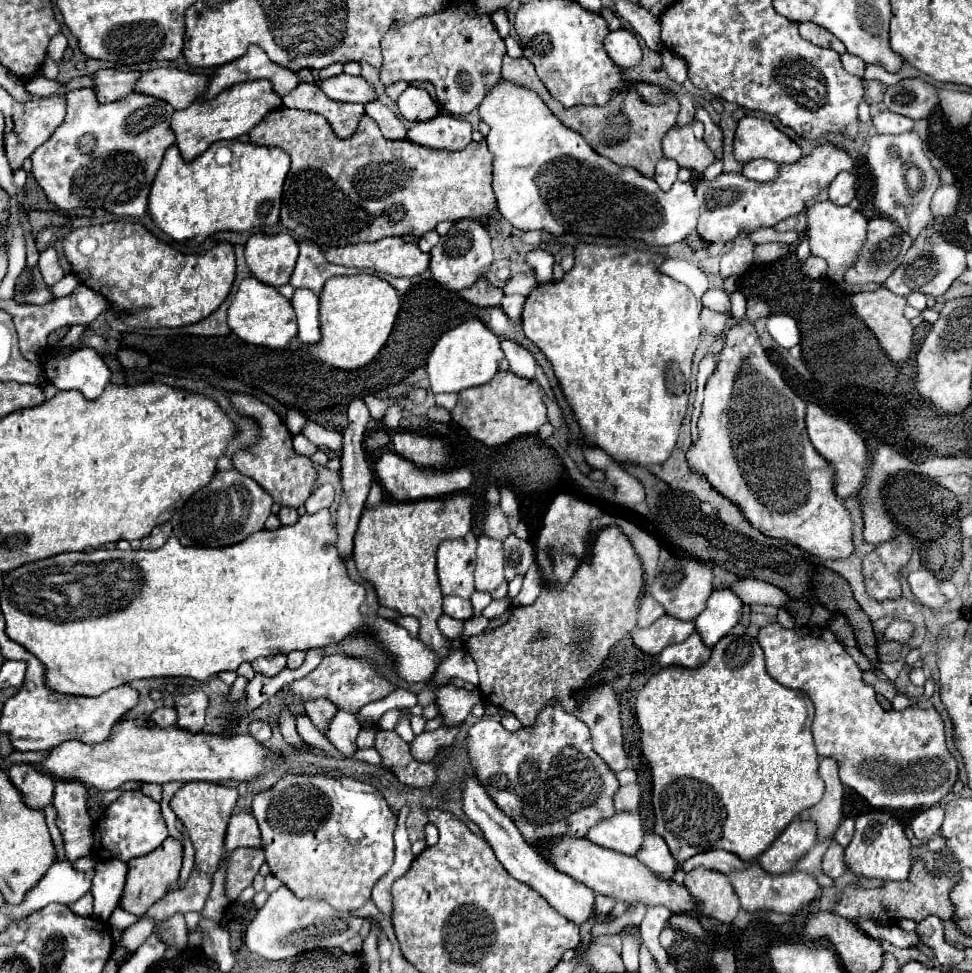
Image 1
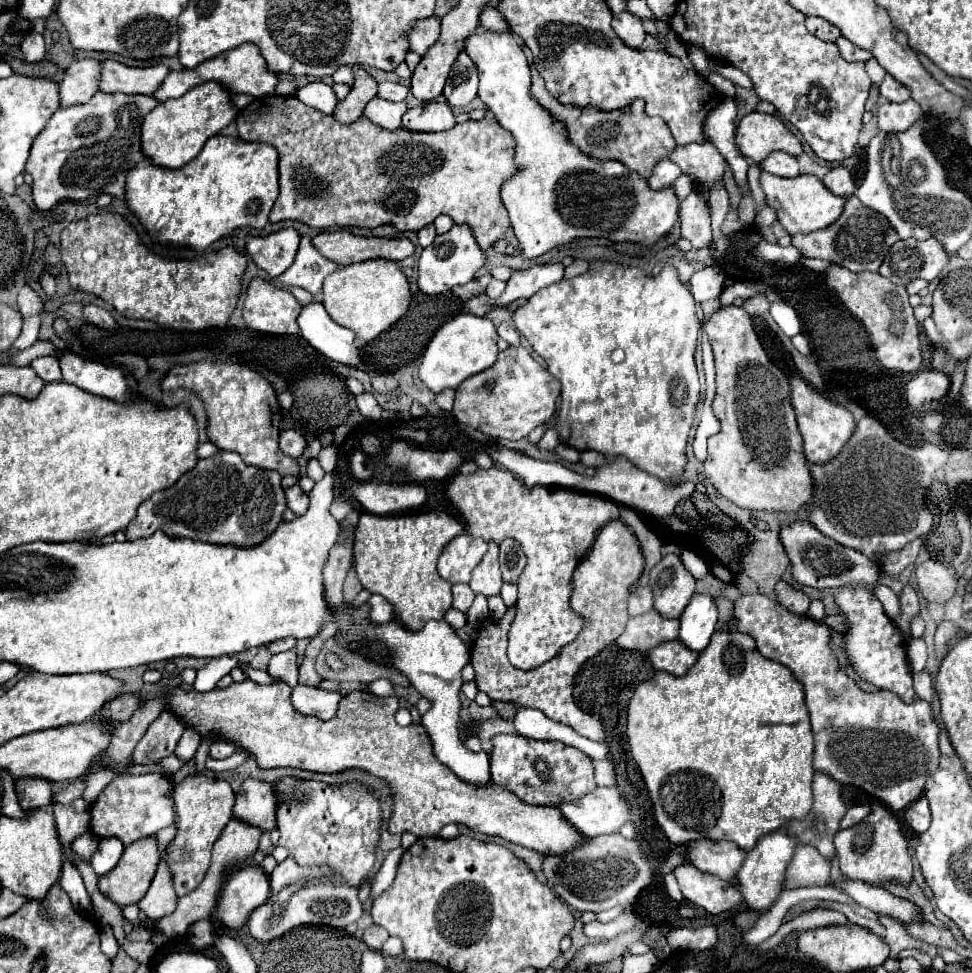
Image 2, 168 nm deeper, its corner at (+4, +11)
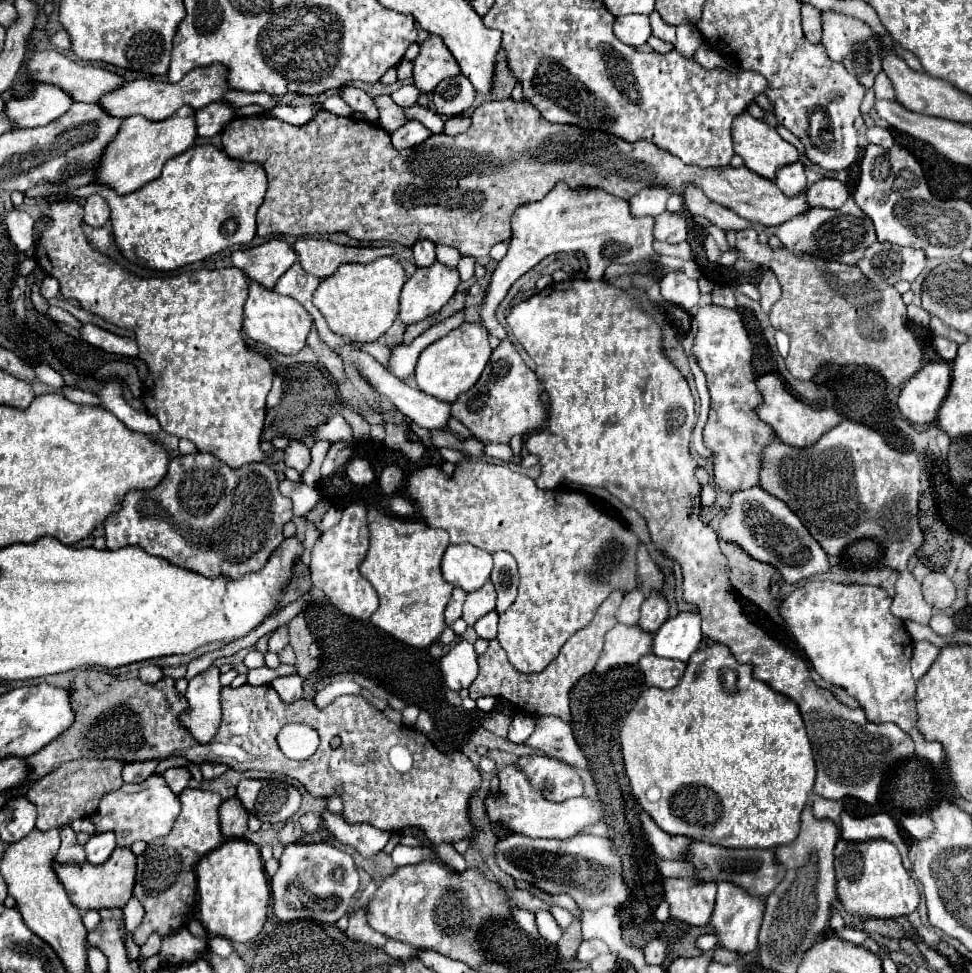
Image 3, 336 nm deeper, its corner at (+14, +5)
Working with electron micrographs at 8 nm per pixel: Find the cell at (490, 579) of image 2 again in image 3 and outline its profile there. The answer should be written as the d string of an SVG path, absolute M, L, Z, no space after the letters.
M488 580L482 588L470 592L470 594L466 596L462 618L466 620L468 626L472 626L480 616L492 612L494 608L496 608L496 592L494 592L494 586L492 586L490 580Z

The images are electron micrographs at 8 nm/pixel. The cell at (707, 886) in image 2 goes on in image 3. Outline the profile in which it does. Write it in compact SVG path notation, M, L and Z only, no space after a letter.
M668 878L664 882L664 898L670 904L670 914L674 918L690 926L704 926L712 918L716 884Z

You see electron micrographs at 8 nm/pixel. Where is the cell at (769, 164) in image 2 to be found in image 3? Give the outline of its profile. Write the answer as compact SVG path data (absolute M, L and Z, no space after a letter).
M792 162L786 166L780 166L776 170L776 178L774 184L788 196L800 194L802 190L806 190L806 176L804 176L804 166L800 162Z

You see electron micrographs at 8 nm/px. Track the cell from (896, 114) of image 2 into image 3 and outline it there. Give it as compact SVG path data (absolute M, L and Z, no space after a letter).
M872 126L866 130L866 136L868 136L868 142L870 144L878 144L882 148L888 148L894 144L892 140L892 134L888 128L882 128L882 126Z

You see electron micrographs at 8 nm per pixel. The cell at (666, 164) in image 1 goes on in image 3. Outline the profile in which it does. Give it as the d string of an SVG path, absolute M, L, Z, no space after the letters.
M650 186L634 194L630 198L630 208L634 216L658 216L666 210L666 202L674 192L670 192L666 186Z

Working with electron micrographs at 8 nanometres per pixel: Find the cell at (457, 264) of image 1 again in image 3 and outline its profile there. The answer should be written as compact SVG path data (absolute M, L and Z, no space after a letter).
M436 260L430 266L416 268L414 276L406 280L400 296L400 318L402 322L414 324L422 318L438 312L456 292L460 274L456 268Z

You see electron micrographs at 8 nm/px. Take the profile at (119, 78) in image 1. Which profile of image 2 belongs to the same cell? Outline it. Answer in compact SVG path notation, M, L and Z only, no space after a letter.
M78 60L66 68L66 76L60 82L60 108L86 104L98 92L98 60Z

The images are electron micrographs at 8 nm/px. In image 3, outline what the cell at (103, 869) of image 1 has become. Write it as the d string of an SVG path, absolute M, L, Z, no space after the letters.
M106 832L106 834L92 834L92 838L84 846L86 860L90 864L104 864L110 858L110 854L114 852L114 848L116 848L114 834L110 834L110 832Z

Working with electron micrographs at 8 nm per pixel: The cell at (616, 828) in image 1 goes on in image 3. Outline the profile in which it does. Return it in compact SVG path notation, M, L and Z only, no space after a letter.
M512 764L504 766L498 772L498 778L500 778L500 788L498 790L504 796L498 802L494 792L488 794L488 798L486 798L488 818L494 820L494 822L506 824L508 828L512 828L518 834L524 834L524 836L530 836L530 838L566 840L566 838L574 838L576 834L582 834L584 828L602 822L604 816L606 816L602 804L598 800L590 800L586 796L570 798L568 802L548 802L548 800L544 800L542 794L532 790L528 780L526 780L526 776Z

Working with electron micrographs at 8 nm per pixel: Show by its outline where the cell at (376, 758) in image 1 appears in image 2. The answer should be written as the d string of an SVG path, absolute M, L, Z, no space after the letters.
M288 650L282 654L276 654L270 658L268 664L268 674L274 680L288 682L290 688L298 684L298 662L296 662L296 650Z

